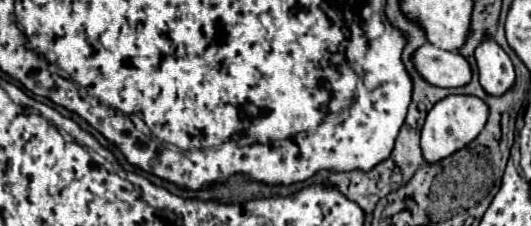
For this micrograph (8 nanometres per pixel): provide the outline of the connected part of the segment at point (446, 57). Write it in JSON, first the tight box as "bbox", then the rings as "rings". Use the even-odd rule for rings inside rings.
{"bbox":[411,43,471,87],"rings":[[[425,43],[413,53],[411,61],[417,73],[435,87],[463,87],[471,81],[471,67],[457,51],[443,51]]]}

